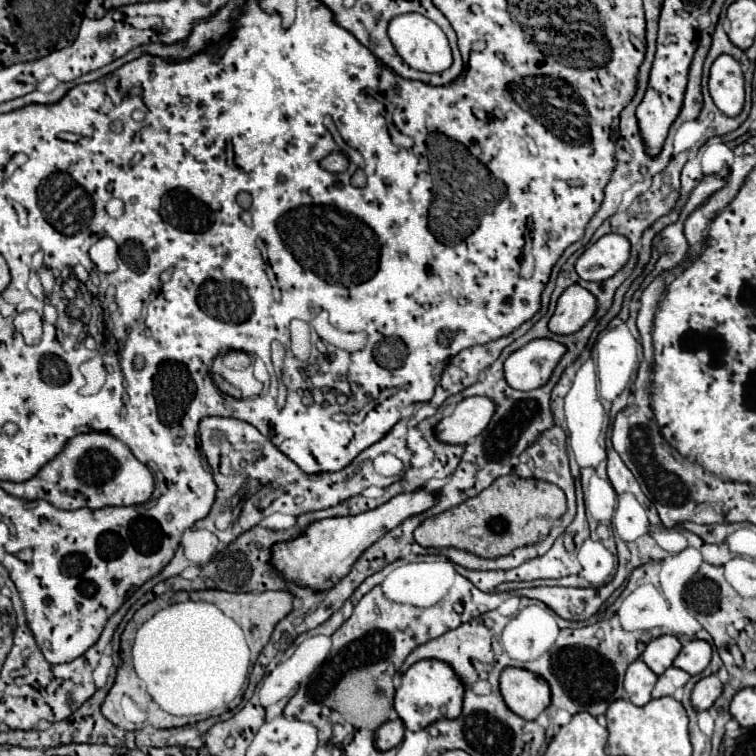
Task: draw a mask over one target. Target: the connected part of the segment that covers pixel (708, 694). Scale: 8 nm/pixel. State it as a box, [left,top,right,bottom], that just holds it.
[692,674,724,710]

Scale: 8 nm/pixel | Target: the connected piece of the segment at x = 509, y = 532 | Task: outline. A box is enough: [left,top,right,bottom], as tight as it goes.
[414,474,566,558]

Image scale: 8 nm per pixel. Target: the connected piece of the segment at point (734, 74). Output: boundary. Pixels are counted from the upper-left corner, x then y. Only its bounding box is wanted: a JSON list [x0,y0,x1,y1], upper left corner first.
[708,54,744,116]

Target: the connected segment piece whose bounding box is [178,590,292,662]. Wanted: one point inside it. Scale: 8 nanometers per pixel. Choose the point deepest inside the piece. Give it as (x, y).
(257, 613)

